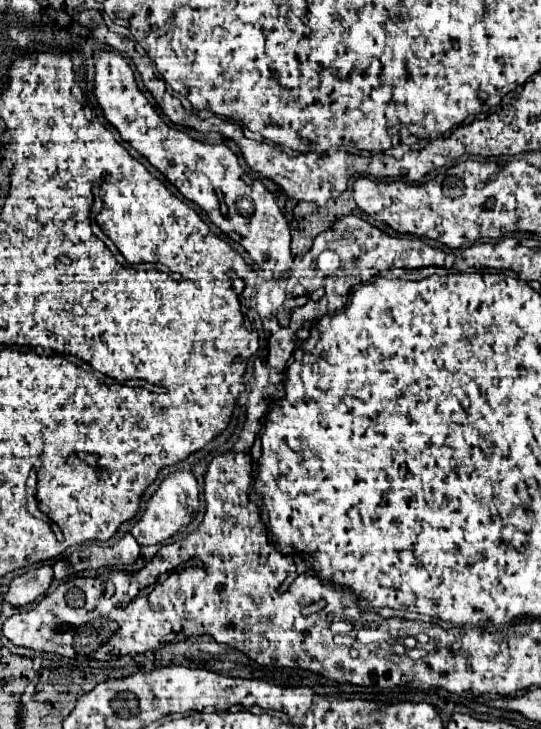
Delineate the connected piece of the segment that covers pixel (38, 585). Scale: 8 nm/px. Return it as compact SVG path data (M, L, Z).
M43 563L23 575L17 575L9 583L9 591L3 595L3 599L15 607L29 605L31 601L35 601L35 597L43 595L49 589L51 581L53 581L53 569L51 565Z

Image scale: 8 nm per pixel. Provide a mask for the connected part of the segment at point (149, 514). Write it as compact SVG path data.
M175 471L171 475L167 475L159 489L151 495L151 499L147 501L147 509L141 515L141 519L133 525L131 535L137 539L139 545L155 545L165 541L167 537L175 535L183 525L187 525L195 513L199 509L199 489L197 489L197 479L193 477L193 473L189 471Z

